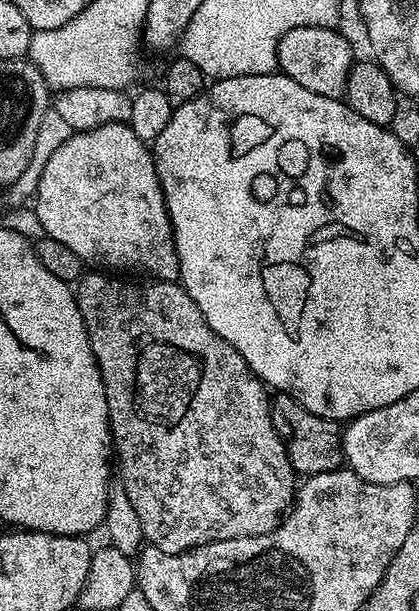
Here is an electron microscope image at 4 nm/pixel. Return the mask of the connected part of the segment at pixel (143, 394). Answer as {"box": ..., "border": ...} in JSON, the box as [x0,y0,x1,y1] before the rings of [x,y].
{"box":[76,270,296,554],"border":[[[90,270],[76,281],[76,295],[78,309],[88,330],[88,342],[92,346],[92,354],[96,358],[104,382],[110,419],[110,438],[113,451],[116,453],[116,472],[129,500],[132,501],[132,507],[136,509],[136,518],[140,518],[140,530],[145,543],[156,546],[168,554],[176,554],[201,544],[211,544],[214,540],[268,534],[278,525],[280,517],[294,502],[296,473],[292,462],[286,456],[286,443],[283,442],[282,435],[274,429],[272,400],[266,385],[250,371],[248,362],[240,358],[238,351],[228,342],[224,342],[224,338],[220,338],[216,330],[208,326],[204,314],[200,314],[200,306],[196,306],[196,302],[188,298],[181,283],[151,279],[150,284],[137,284],[134,280],[137,279],[107,274],[102,270]]]}

